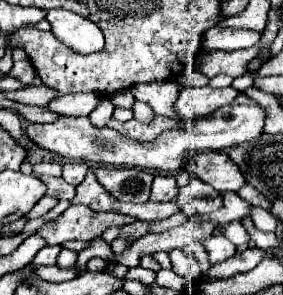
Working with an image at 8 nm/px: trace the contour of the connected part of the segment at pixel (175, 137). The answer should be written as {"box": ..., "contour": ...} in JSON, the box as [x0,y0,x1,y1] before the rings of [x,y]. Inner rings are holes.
{"box":[26,93,264,173],"contour":[[[240,93],[240,97],[234,103],[220,107],[210,117],[194,119],[190,129],[168,129],[160,137],[148,143],[128,139],[114,129],[96,129],[88,117],[62,117],[46,125],[30,123],[26,133],[40,147],[52,153],[58,153],[62,157],[68,157],[68,159],[94,161],[94,163],[104,163],[104,165],[114,165],[114,167],[144,167],[144,169],[158,169],[158,171],[174,173],[182,169],[188,151],[206,151],[206,149],[220,151],[228,145],[254,139],[256,135],[262,133],[262,121],[264,121],[262,107],[258,107],[252,99]]]}

